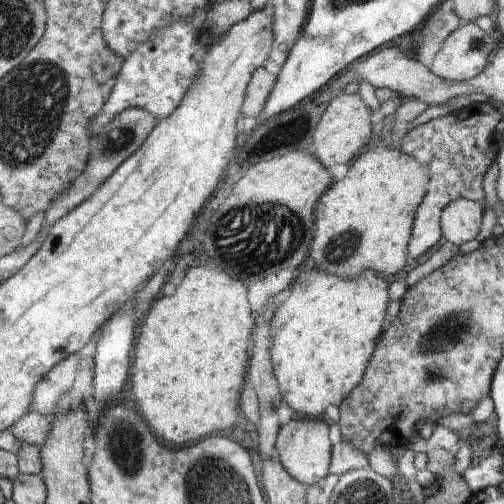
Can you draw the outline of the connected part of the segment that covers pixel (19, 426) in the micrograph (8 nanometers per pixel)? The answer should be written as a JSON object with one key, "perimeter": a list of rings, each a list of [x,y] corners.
{"perimeter":[[[30,410],[21,416],[8,430],[17,439],[29,445],[41,448],[51,428],[51,419],[36,410]]]}

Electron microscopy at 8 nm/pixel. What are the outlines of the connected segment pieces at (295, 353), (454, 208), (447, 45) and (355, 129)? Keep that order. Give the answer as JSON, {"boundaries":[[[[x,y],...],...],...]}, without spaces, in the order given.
{"boundaries":[[[[318,270],[300,272],[292,290],[292,296],[276,310],[272,320],[270,360],[278,382],[282,402],[287,404],[296,417],[319,419],[328,406],[340,404],[360,385],[366,366],[372,358],[376,340],[382,333],[382,323],[388,303],[388,286],[385,278],[372,270],[353,280],[345,280]]],[[[469,199],[449,203],[441,213],[440,227],[447,242],[462,246],[478,236],[486,204]]],[[[474,21],[469,22],[466,26],[454,30],[444,40],[444,45],[432,60],[429,70],[432,74],[450,82],[468,82],[486,69],[499,43],[497,35],[488,35]]],[[[342,93],[328,104],[314,131],[309,151],[326,170],[336,164],[348,165],[348,162],[358,154],[358,150],[362,152],[362,148],[371,141],[372,127],[371,112],[360,100],[359,94]]]]}

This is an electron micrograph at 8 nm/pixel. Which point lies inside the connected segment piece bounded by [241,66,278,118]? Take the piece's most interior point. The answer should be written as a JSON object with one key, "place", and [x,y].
{"place":[261,83]}

